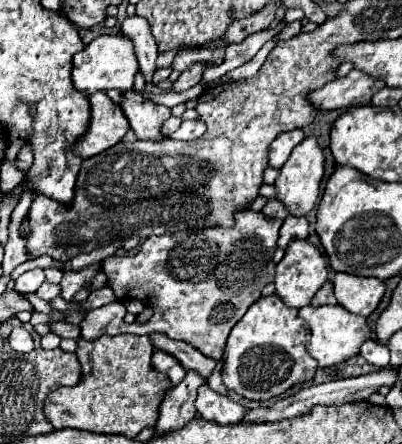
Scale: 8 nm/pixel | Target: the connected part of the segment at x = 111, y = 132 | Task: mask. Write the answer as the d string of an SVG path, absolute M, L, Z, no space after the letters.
M93 93L89 95L91 105L91 119L87 125L85 135L73 143L73 153L87 159L93 157L123 139L129 129L129 121L125 113L115 105L107 93Z

